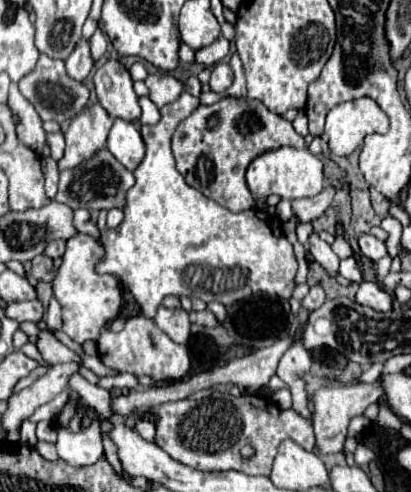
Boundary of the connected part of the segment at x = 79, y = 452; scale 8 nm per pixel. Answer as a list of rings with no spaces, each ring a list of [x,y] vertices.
[[[93,421],[93,425],[89,429],[83,429],[79,433],[59,429],[57,453],[71,467],[87,467],[87,465],[93,465],[95,461],[99,461],[103,457],[99,421]]]

